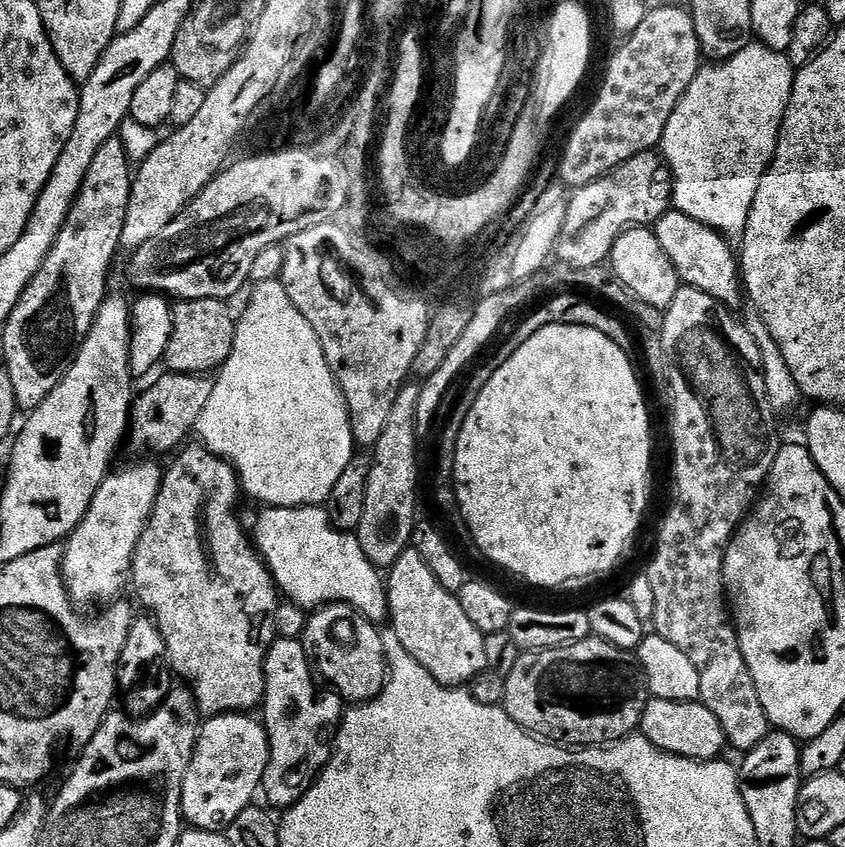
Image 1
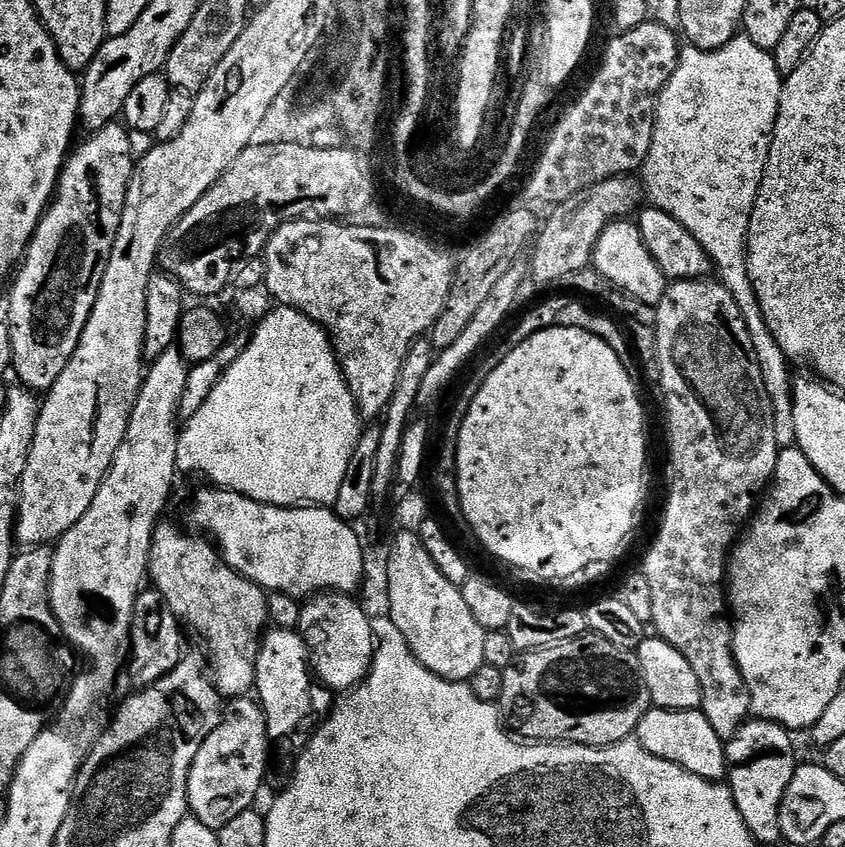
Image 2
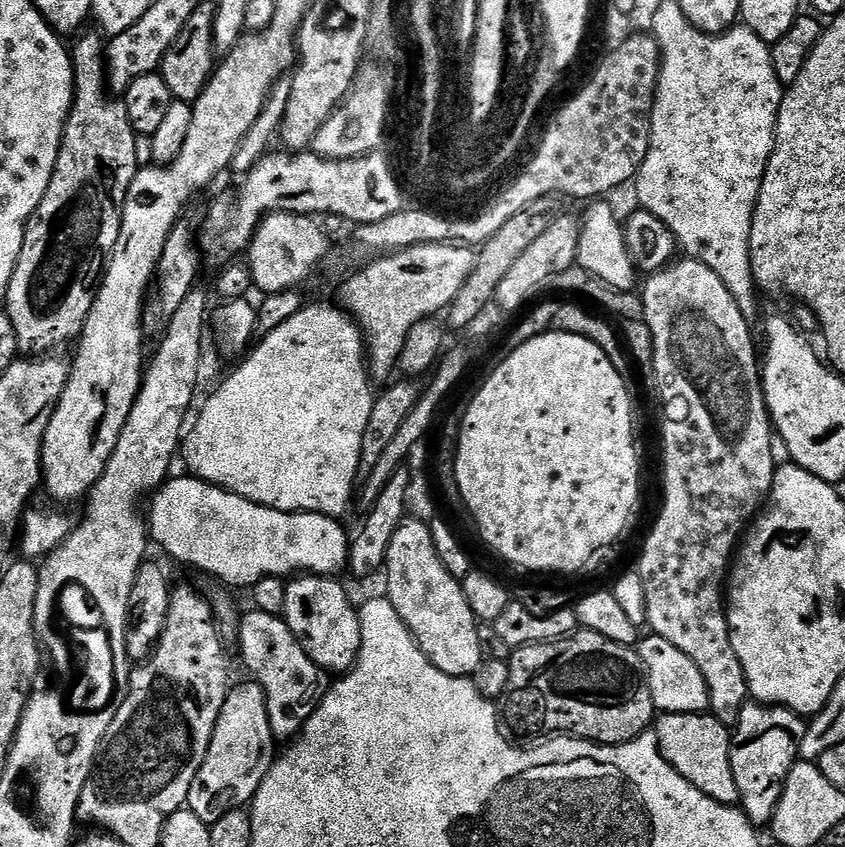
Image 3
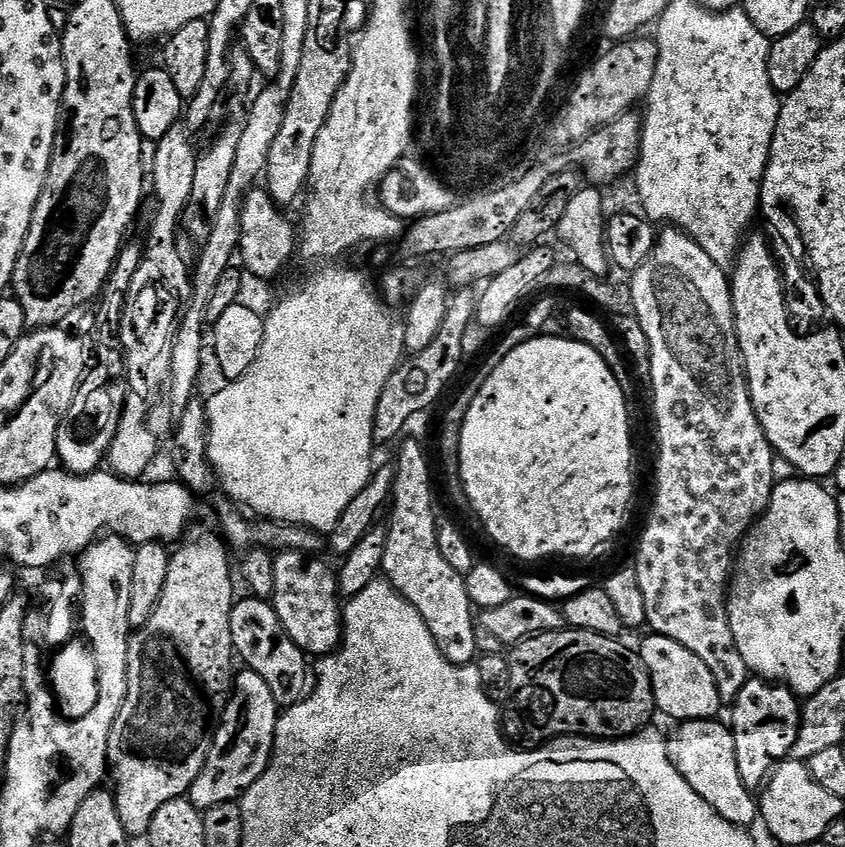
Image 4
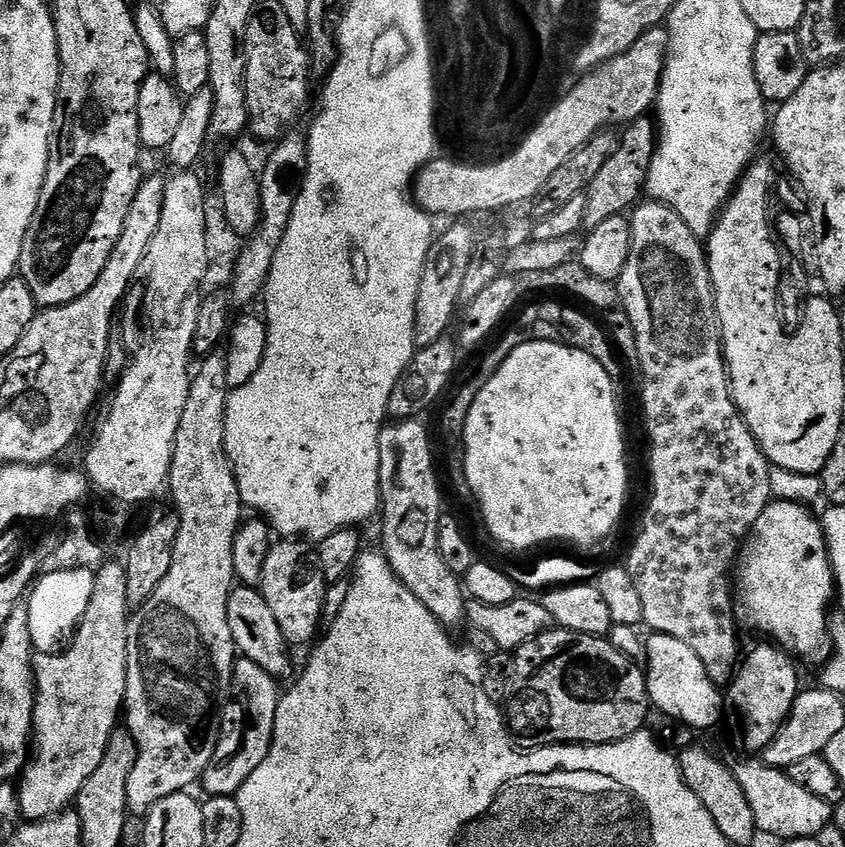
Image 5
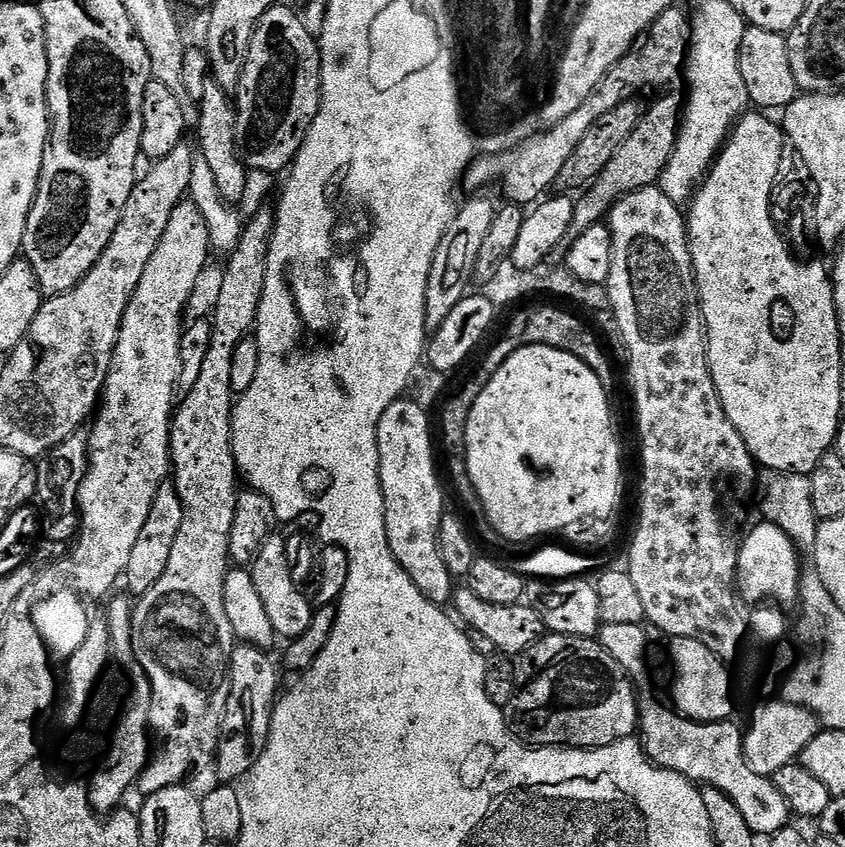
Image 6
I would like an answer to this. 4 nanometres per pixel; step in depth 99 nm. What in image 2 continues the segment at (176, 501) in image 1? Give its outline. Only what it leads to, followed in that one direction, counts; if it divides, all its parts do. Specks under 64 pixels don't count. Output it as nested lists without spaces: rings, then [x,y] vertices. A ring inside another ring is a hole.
[[[167,522],[157,524],[152,535],[148,559],[151,587],[162,594],[164,605],[176,615],[177,621],[187,631],[189,628],[190,631],[197,632],[201,642],[208,647],[212,683],[216,685],[221,697],[247,697],[256,686],[256,655],[260,652],[260,642],[269,623],[268,597],[263,588],[250,582],[228,565],[211,539],[200,534],[193,537],[193,540],[188,540],[187,534],[180,532],[176,524],[167,524]]]

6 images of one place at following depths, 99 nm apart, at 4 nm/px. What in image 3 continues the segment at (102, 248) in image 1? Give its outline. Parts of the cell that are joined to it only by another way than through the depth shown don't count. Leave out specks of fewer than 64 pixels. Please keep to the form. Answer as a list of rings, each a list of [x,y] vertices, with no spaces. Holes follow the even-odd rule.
[[[85,31],[79,37],[81,40],[70,48],[76,91],[72,99],[72,109],[62,134],[52,181],[38,210],[34,210],[34,214],[28,220],[22,242],[22,254],[18,254],[16,269],[8,287],[6,311],[10,322],[14,322],[14,334],[18,334],[20,351],[28,358],[40,358],[45,354],[55,353],[60,350],[56,348],[62,347],[63,344],[71,345],[79,337],[96,301],[96,291],[100,289],[100,281],[106,267],[105,250],[110,250],[118,242],[128,187],[130,182],[134,182],[138,171],[137,134],[130,126],[123,99],[113,98],[106,87],[105,41],[95,31],[87,32]]]

